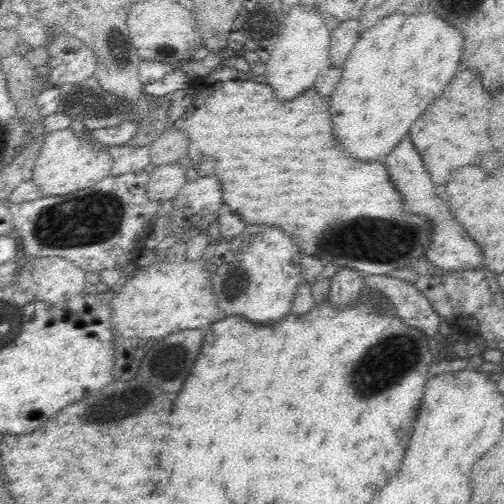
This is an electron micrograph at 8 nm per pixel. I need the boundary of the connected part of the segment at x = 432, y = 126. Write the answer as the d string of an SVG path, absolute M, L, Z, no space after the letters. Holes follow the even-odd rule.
M474 70L458 72L446 90L430 104L430 108L412 124L410 138L416 144L416 150L422 154L426 170L434 184L446 184L450 180L452 170L466 164L478 164L478 148L488 142L486 128L488 128L488 112L490 112L490 96L484 92L480 78ZM478 100L478 102L476 102Z

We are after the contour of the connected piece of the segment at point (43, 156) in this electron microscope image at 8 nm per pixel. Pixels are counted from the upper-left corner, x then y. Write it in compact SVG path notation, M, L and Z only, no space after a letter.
M64 128L47 134L39 156L36 158L33 169L32 181L41 190L42 196L64 196L93 186L96 181L102 180L111 174L113 166L112 156L104 148L97 145L100 143L89 136L88 142L79 139L73 130Z

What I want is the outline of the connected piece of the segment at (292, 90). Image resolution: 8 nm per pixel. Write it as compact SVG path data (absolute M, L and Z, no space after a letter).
M298 4L285 9L284 23L273 43L273 50L265 62L266 68L260 78L262 82L274 88L278 100L292 100L304 90L312 88L320 71L330 67L328 48L331 29L329 23L322 20L321 15L316 6L308 9Z

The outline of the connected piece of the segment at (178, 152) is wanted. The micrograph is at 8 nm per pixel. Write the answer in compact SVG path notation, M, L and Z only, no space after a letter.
M175 126L148 139L148 143L151 146L151 163L156 167L176 163L186 156L190 147L189 137L185 135L184 130Z

